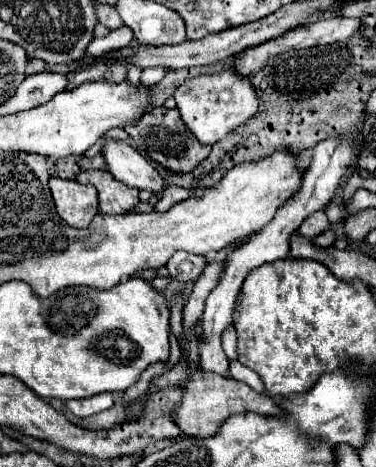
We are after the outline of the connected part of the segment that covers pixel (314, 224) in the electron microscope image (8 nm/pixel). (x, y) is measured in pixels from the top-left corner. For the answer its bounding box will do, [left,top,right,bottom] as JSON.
[299,211,331,239]

